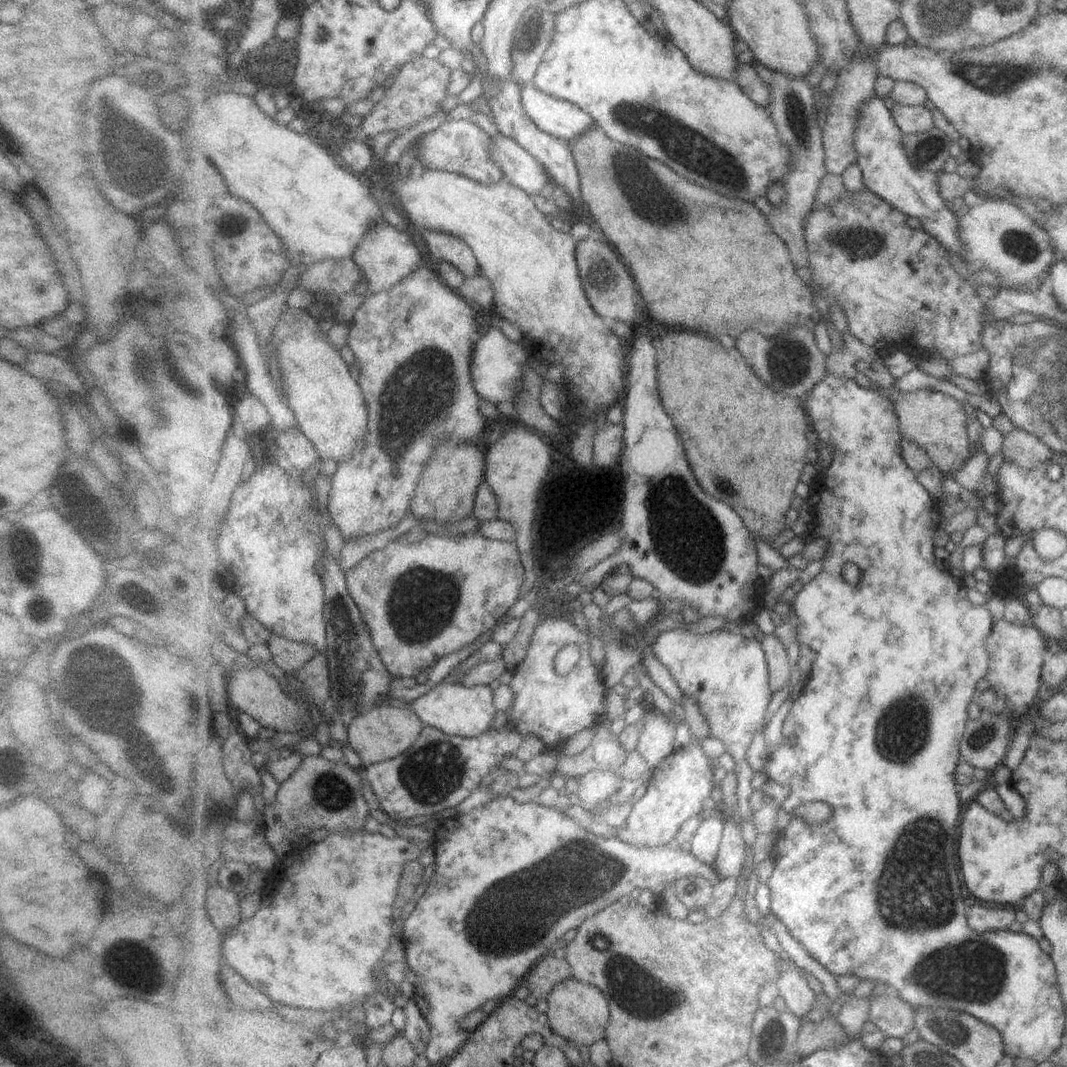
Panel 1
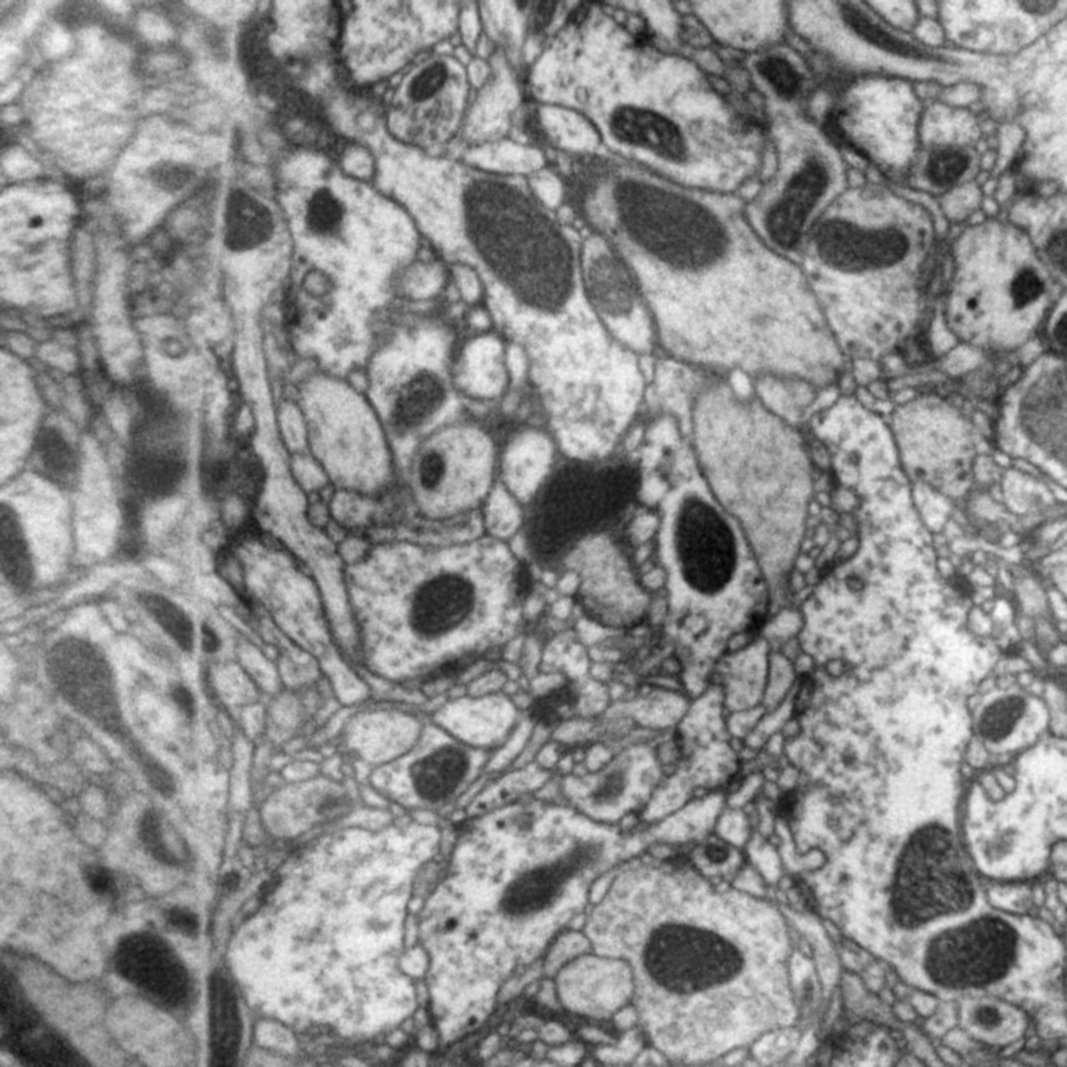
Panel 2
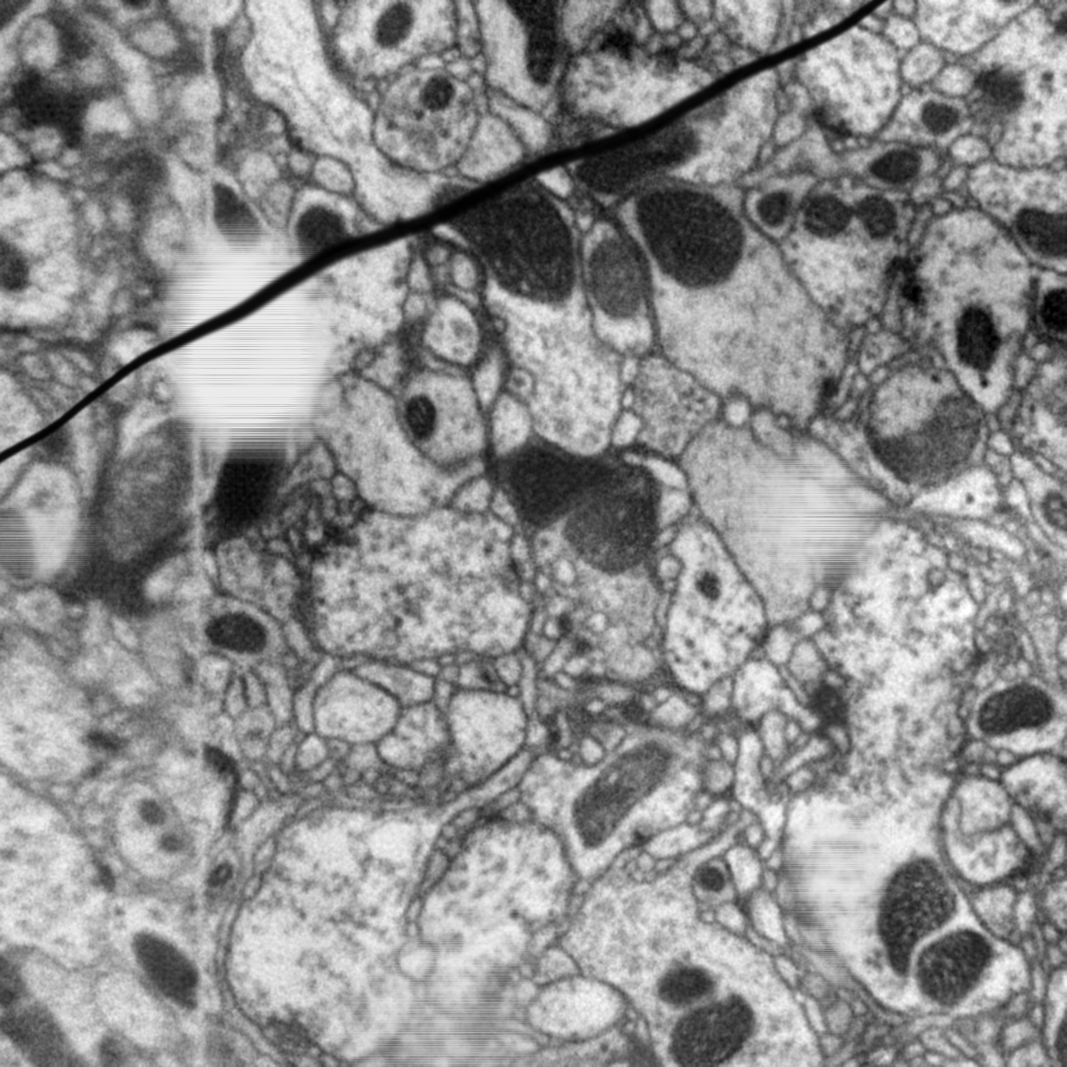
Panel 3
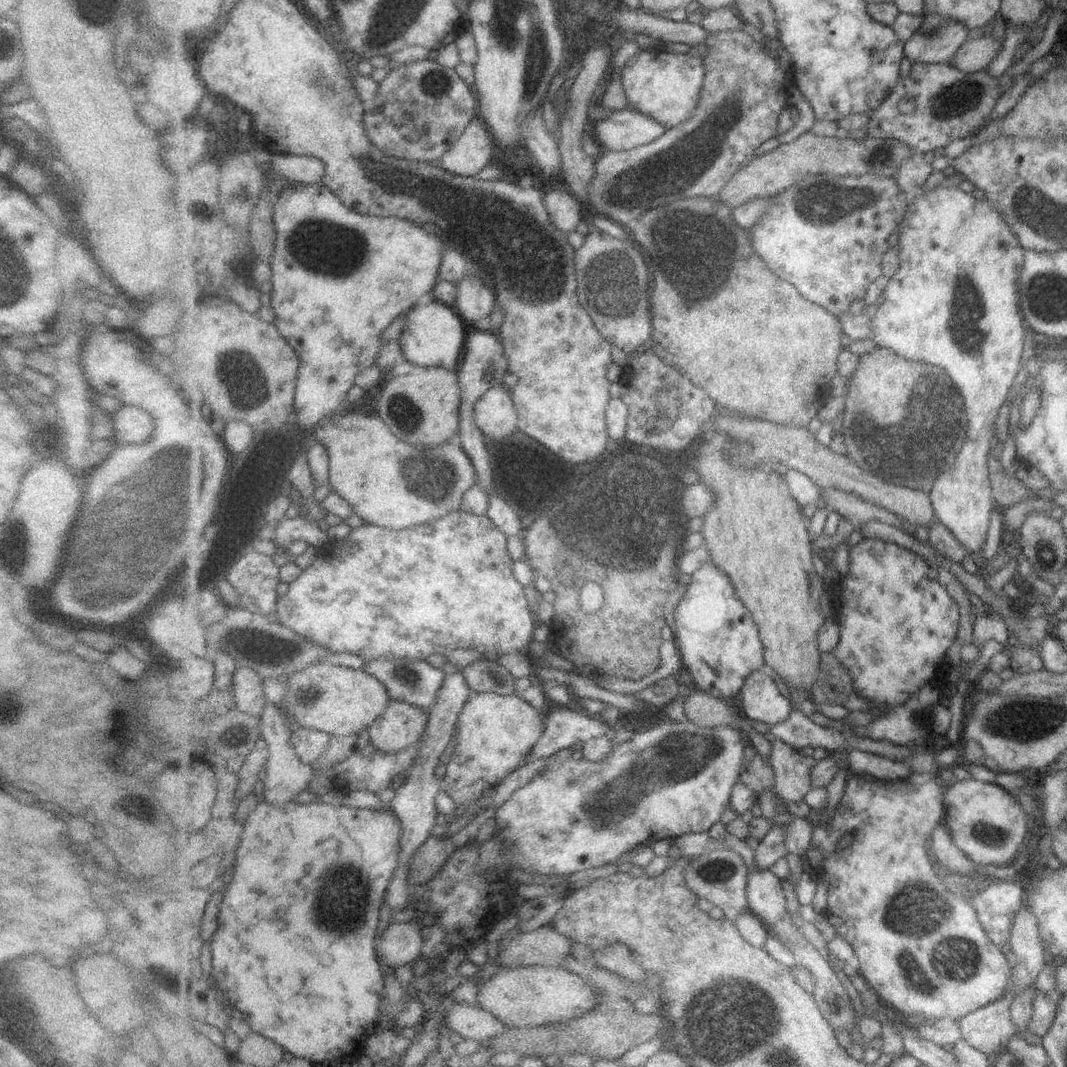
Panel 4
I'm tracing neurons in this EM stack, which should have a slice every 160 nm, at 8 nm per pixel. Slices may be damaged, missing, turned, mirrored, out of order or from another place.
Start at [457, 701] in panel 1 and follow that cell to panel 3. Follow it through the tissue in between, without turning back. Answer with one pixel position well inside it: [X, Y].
[490, 728]

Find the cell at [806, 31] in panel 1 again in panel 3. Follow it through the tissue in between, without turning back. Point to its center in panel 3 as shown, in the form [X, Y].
[747, 5]

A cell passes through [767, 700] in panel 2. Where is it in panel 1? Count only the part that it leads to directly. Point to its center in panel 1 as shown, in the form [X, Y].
[780, 666]

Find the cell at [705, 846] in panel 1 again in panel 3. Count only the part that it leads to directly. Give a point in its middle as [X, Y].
[747, 868]

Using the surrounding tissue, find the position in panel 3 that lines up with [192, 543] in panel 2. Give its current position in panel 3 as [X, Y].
[196, 542]

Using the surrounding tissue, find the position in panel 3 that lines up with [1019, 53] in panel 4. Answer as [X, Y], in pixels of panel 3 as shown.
[1017, 72]

